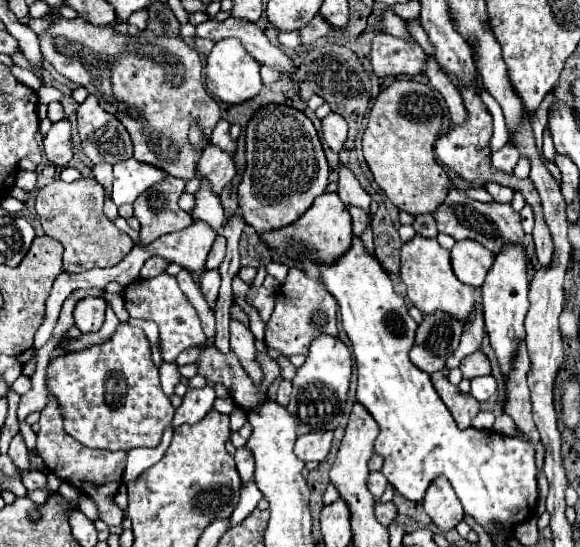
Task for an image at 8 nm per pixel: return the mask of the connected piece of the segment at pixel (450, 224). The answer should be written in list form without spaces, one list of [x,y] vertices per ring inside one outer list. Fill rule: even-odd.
[[[450,187],[446,203],[442,203],[442,207],[438,207],[438,211],[434,211],[434,219],[436,219],[436,225],[438,225],[440,233],[446,233],[446,235],[454,237],[456,241],[460,241],[460,239],[480,241],[492,253],[498,253],[502,243],[508,243],[510,239],[514,239],[516,243],[524,243],[520,213],[516,213],[510,203],[472,201],[464,191],[454,189],[454,187]]]

